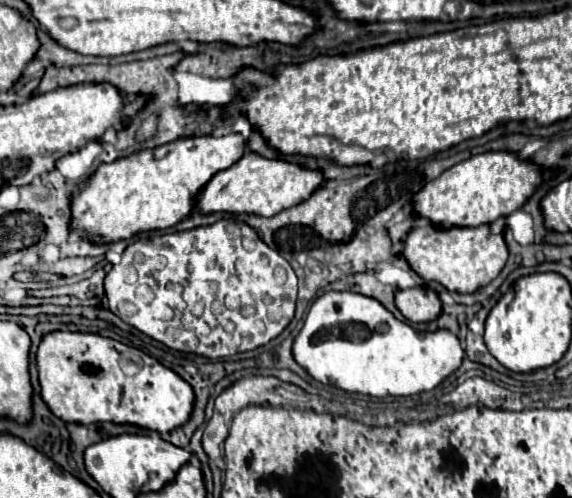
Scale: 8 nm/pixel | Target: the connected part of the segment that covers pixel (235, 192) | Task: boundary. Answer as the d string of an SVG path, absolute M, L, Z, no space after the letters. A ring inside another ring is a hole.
M246 151L244 157L232 165L216 173L208 185L200 191L196 199L198 213L254 213L262 217L272 217L282 209L294 207L314 195L314 189L320 189L324 183L324 175L320 169L308 169L304 165L286 161L286 159L266 159L254 151Z

